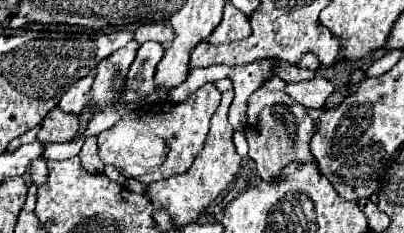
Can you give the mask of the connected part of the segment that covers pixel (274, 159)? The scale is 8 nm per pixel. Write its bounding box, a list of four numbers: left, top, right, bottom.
[245,77,317,183]

